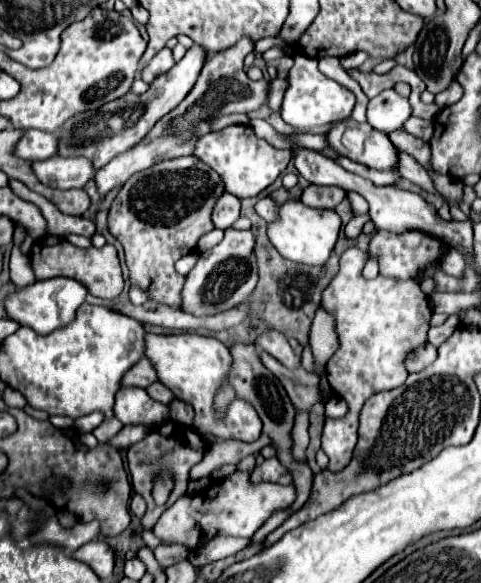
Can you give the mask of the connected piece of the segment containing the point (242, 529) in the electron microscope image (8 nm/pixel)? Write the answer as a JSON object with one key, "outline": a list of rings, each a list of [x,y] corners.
{"outline":[[[236,472],[230,478],[216,480],[212,486],[200,494],[186,494],[182,496],[172,508],[168,508],[156,528],[154,534],[162,538],[168,544],[184,544],[190,550],[194,550],[204,536],[204,540],[210,540],[220,534],[240,536],[240,538],[252,538],[256,530],[278,510],[286,510],[296,500],[296,488],[282,486],[282,484],[250,484],[248,480],[250,472]]]}

